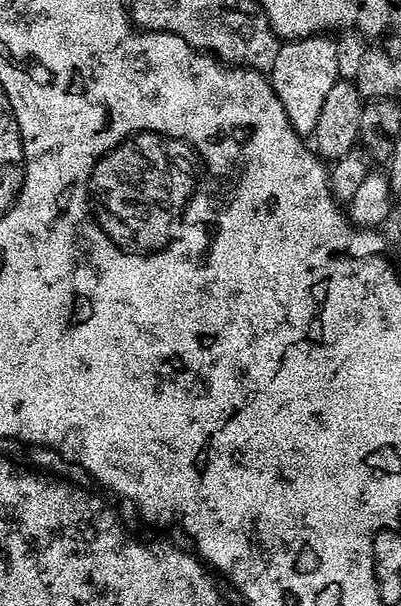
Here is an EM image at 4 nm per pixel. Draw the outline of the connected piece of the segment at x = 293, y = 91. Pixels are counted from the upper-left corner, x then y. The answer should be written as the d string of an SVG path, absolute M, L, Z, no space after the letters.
M317 34L281 43L278 58L274 58L270 79L278 102L282 102L282 110L286 110L290 126L294 126L299 136L307 137L315 133L326 93L340 79L335 39L328 34Z

